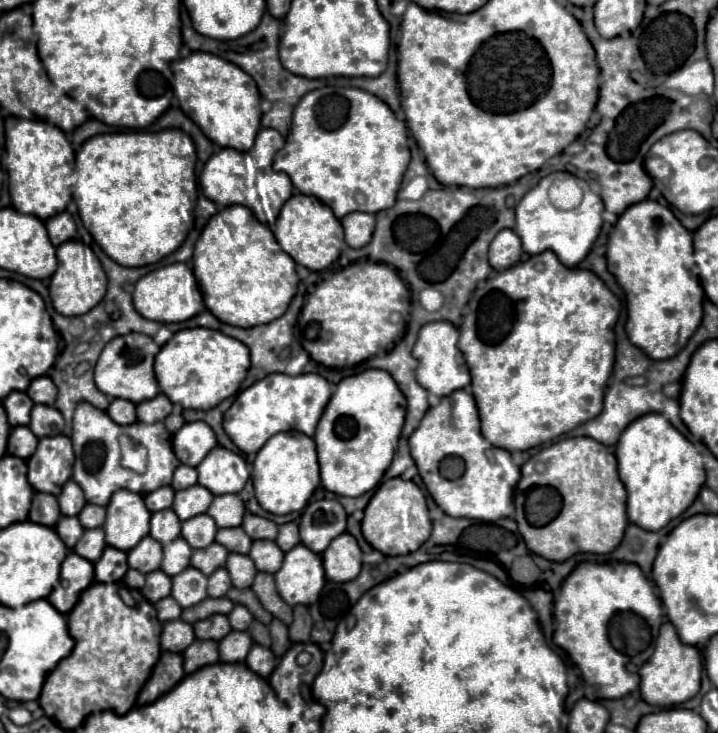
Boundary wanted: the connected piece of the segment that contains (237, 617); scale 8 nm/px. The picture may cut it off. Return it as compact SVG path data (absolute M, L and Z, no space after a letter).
M236 605L232 609L232 613L228 615L228 621L230 621L230 625L232 625L234 631L246 631L248 625L252 623L252 615L250 615L250 611L246 607Z

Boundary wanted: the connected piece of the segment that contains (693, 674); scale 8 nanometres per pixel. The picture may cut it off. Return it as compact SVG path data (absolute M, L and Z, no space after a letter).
M664 623L660 627L660 637L656 641L656 649L652 657L644 663L640 669L640 695L648 705L658 705L658 707L674 707L682 705L684 701L692 699L700 691L700 677L702 677L702 659L696 647L684 645L672 623Z

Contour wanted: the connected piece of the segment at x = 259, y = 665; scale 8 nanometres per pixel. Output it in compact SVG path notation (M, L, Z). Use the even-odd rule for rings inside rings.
M254 645L246 657L246 665L248 669L252 669L254 673L260 673L260 677L268 679L270 673L276 667L276 657L270 649L262 647L262 645Z

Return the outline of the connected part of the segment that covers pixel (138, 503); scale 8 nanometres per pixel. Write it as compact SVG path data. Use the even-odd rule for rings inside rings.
M116 491L106 507L104 533L108 545L116 549L132 549L142 537L148 535L150 511L144 505L144 499L132 491Z

